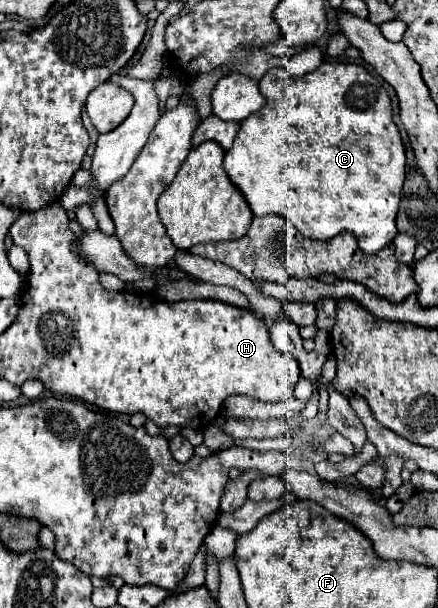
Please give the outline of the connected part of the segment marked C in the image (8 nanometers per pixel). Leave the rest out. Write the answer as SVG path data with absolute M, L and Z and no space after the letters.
M322 62L314 72L308 72L304 76L300 76L300 78L288 76L286 70L282 70L282 68L266 72L266 76L262 76L262 80L260 80L260 92L266 96L266 104L262 106L262 110L258 110L256 114L248 116L240 124L240 132L238 132L238 136L234 140L234 146L226 152L226 158L224 158L226 174L238 186L238 190L244 194L244 198L250 204L254 216L282 214L296 226L296 230L300 234L304 234L306 238L312 238L312 240L328 240L328 238L334 238L340 232L354 232L358 236L360 250L366 252L366 254L374 254L380 248L384 248L386 244L390 244L394 240L394 236L398 234L398 230L396 230L396 214L398 214L400 192L402 192L404 176L406 176L406 148L404 148L402 134L400 134L398 126L392 120L392 104L390 104L388 92L382 86L382 82L378 82L360 64Z

